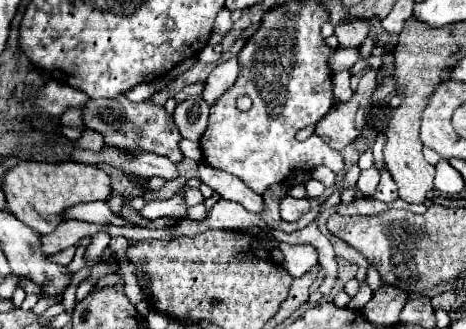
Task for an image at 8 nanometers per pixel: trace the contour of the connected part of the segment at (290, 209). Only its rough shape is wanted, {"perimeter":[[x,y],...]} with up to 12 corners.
{"perimeter":[[285,195],[279,211],[285,221],[297,221],[311,207],[309,199]]}

